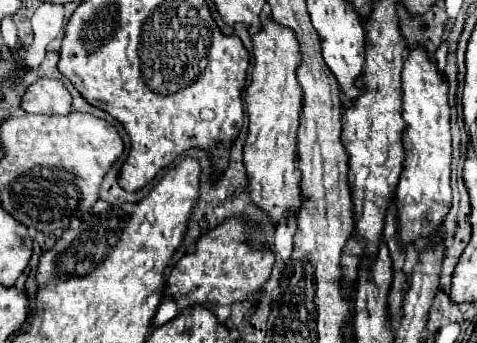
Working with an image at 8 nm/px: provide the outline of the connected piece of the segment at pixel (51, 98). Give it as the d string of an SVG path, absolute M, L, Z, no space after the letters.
M39 78L35 80L21 98L21 108L27 114L69 114L71 94L61 80Z

